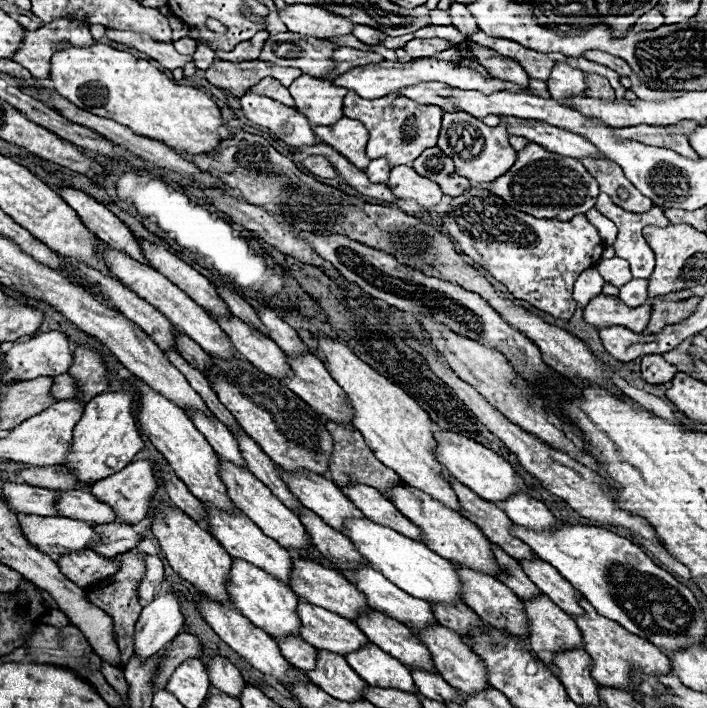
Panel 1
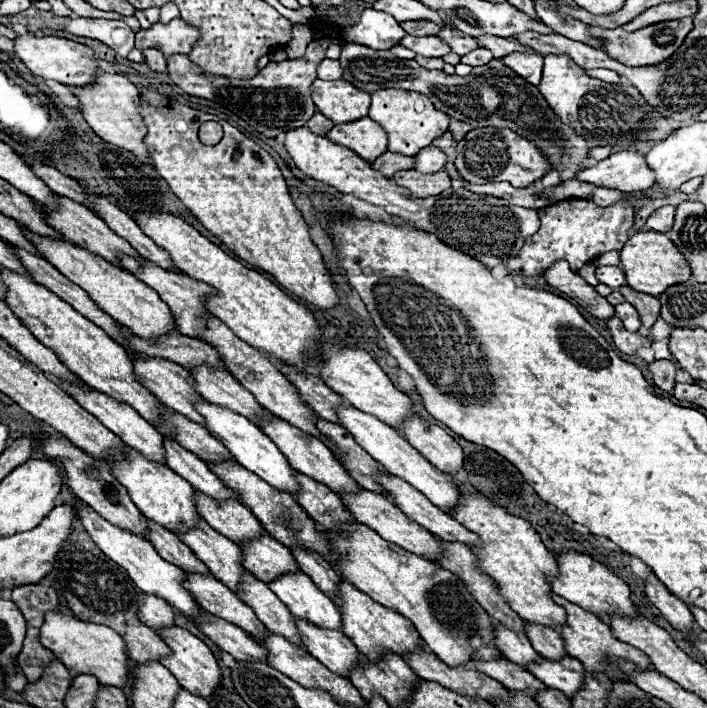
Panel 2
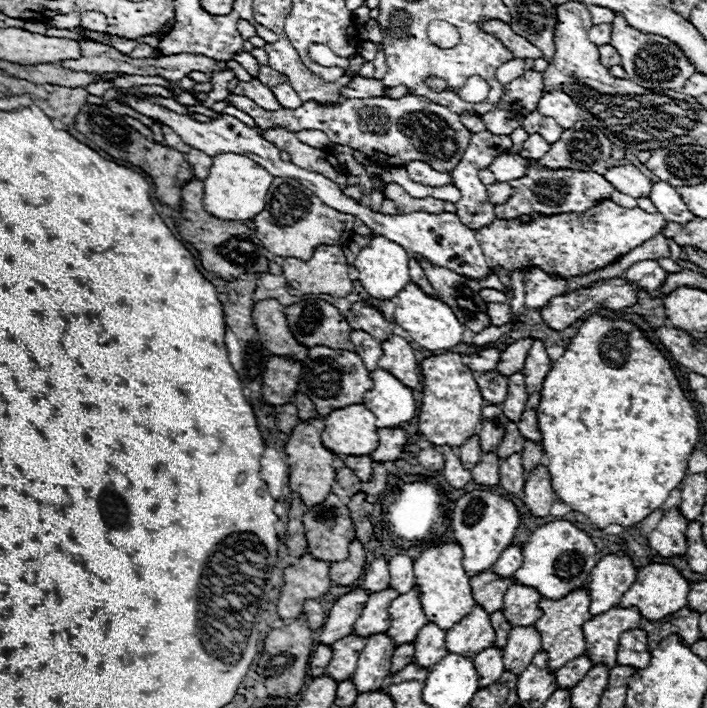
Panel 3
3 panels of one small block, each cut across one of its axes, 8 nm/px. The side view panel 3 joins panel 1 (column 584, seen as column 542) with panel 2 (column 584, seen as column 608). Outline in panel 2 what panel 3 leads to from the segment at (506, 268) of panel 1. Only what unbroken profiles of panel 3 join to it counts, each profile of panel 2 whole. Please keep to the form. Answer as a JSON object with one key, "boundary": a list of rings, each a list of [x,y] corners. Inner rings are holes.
{"boundary":[[[562,200],[548,208],[540,208],[538,216],[542,222],[540,230],[526,238],[526,244],[518,254],[524,262],[522,272],[526,276],[540,276],[558,260],[568,260],[570,268],[578,272],[600,254],[620,250],[628,240],[628,230],[634,222],[634,206],[628,202],[616,202],[600,208],[588,200]]]}

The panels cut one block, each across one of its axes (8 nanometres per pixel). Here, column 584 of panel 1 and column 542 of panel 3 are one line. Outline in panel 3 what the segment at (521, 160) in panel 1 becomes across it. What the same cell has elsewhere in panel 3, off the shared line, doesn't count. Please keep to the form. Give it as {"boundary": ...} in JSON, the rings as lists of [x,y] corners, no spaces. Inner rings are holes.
{"boundary":[[[530,160],[530,172],[520,178],[520,180],[512,180],[510,186],[514,188],[514,196],[502,204],[496,206],[494,212],[498,212],[498,218],[508,220],[508,218],[516,218],[520,214],[526,212],[542,212],[542,214],[564,214],[564,212],[584,212],[588,208],[592,208],[594,204],[610,198],[610,194],[614,192],[614,186],[604,180],[604,176],[596,174],[596,172],[582,172],[582,170],[558,170],[558,172],[550,172],[540,168],[536,162]]]}

